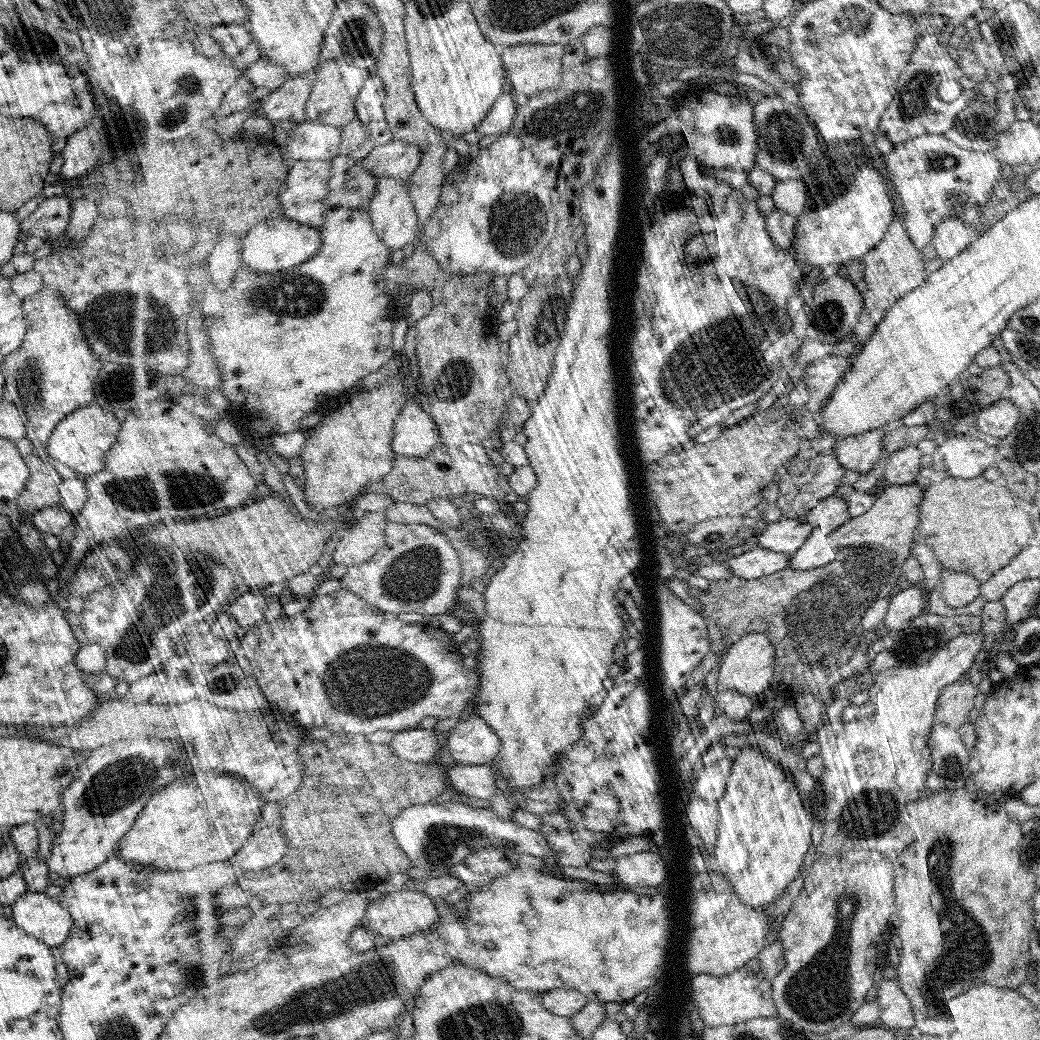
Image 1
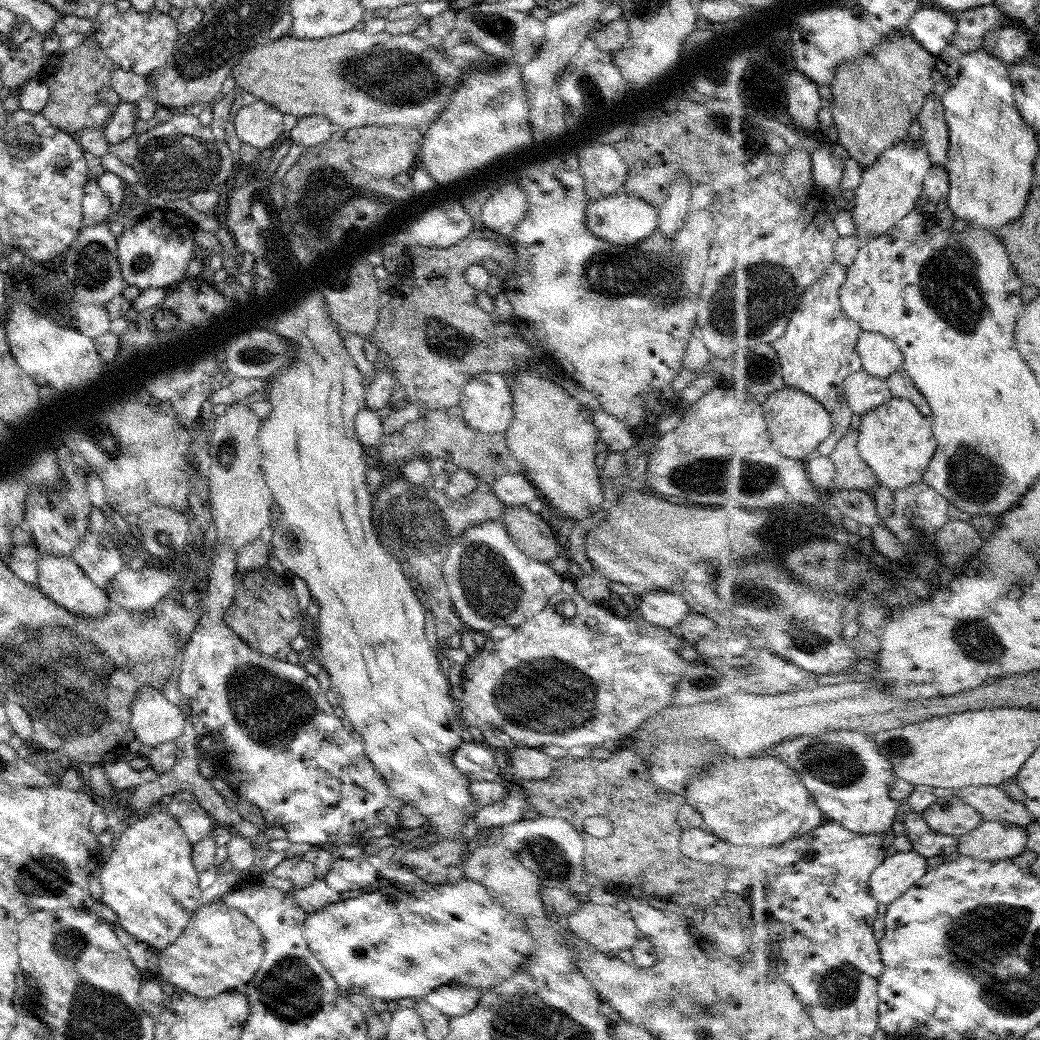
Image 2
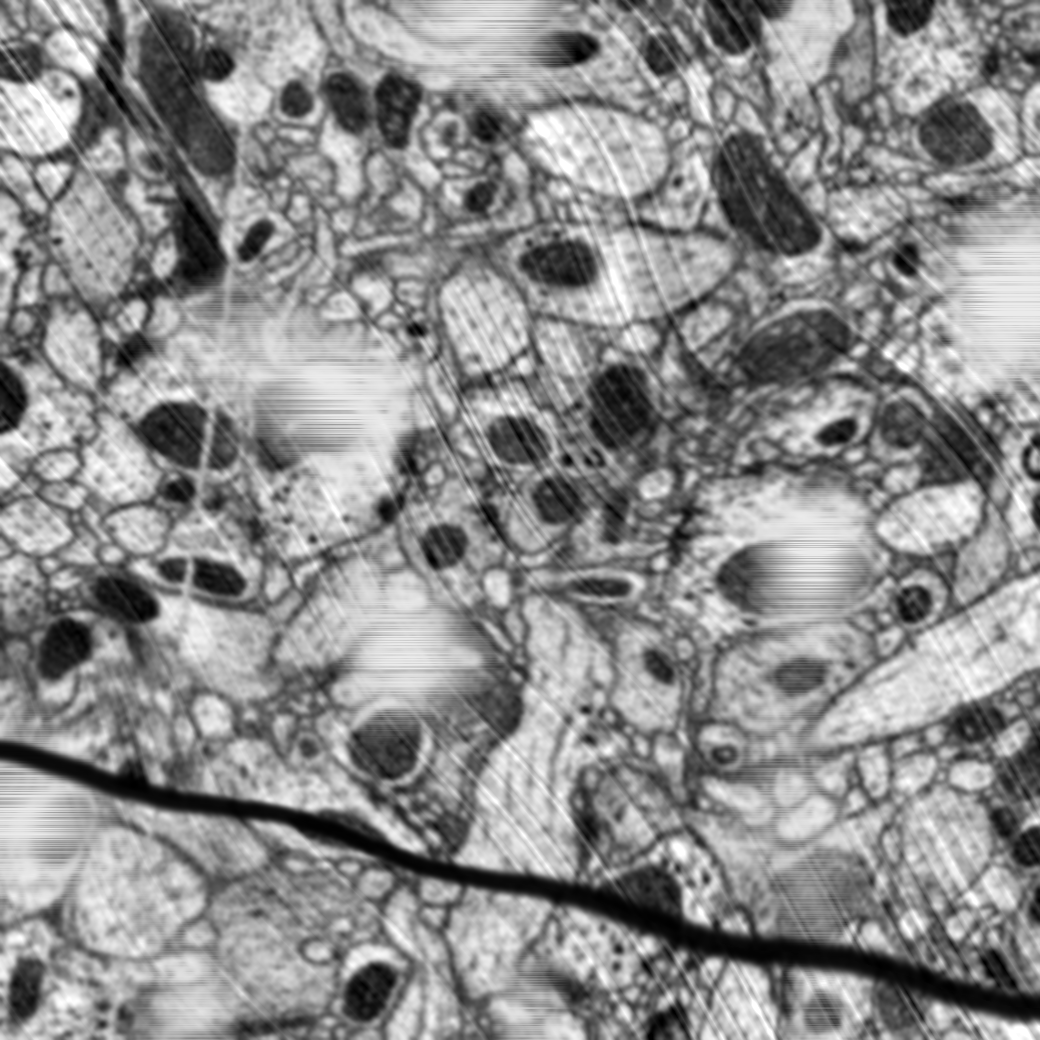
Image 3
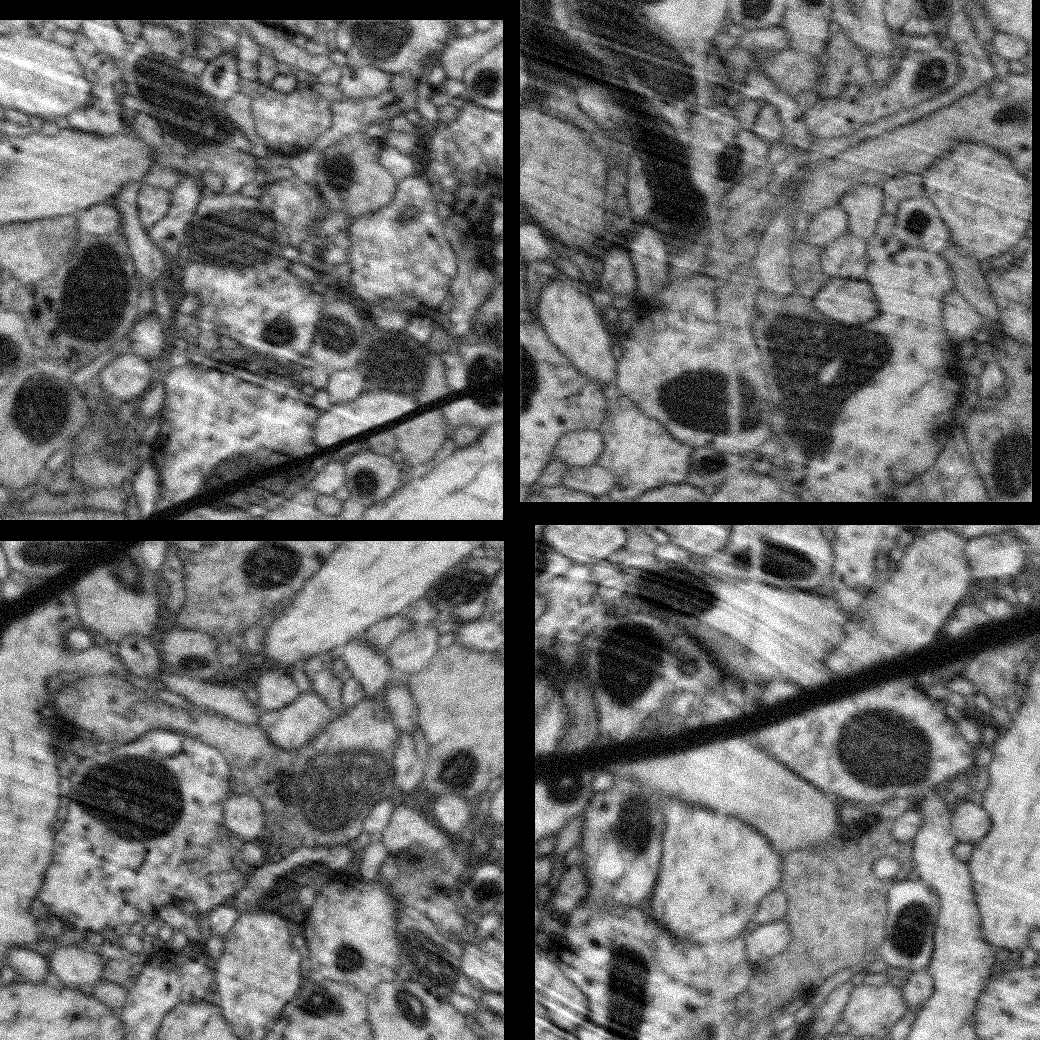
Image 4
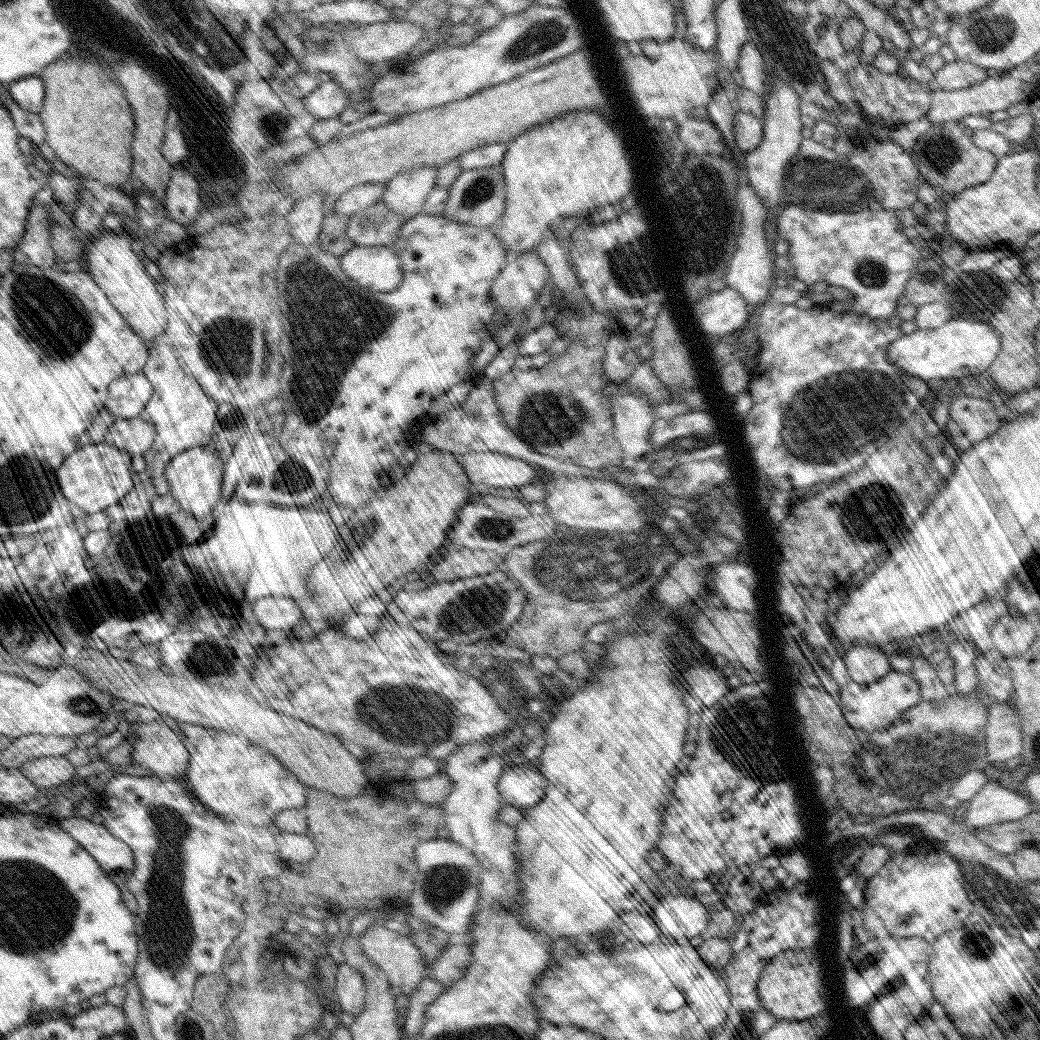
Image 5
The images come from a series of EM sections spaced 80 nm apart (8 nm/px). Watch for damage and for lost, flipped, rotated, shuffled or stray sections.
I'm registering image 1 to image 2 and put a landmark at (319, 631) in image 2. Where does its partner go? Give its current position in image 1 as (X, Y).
(611, 612)

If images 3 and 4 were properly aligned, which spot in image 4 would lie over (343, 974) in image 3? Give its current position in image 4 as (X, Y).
(890, 916)

